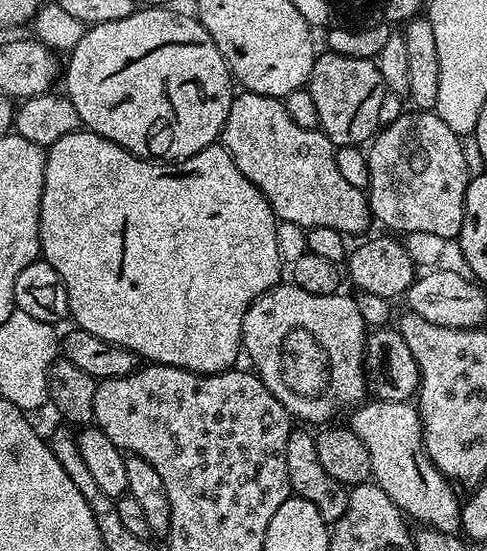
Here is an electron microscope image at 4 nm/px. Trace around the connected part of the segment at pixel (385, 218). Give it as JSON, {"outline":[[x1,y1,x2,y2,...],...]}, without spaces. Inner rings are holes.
{"outline":[[411,109,399,115,397,121,386,124,366,148,368,151,365,194,372,216,376,220,380,219,391,233,416,231,419,235,436,235,439,241,458,240,469,182,467,155,463,152,463,143,464,140,455,135,453,129,449,129,449,125,445,125,445,121,441,121,441,117,436,115,434,110]]}

